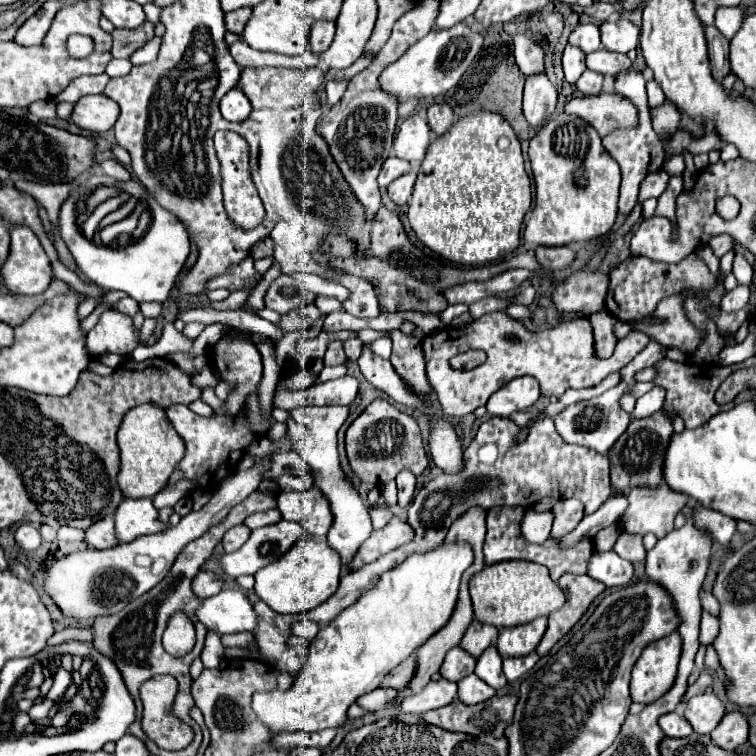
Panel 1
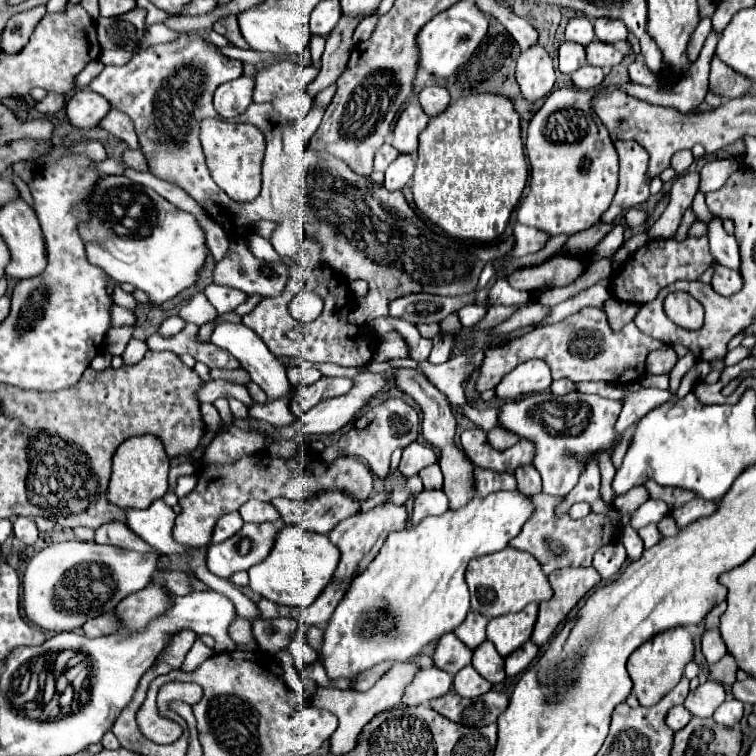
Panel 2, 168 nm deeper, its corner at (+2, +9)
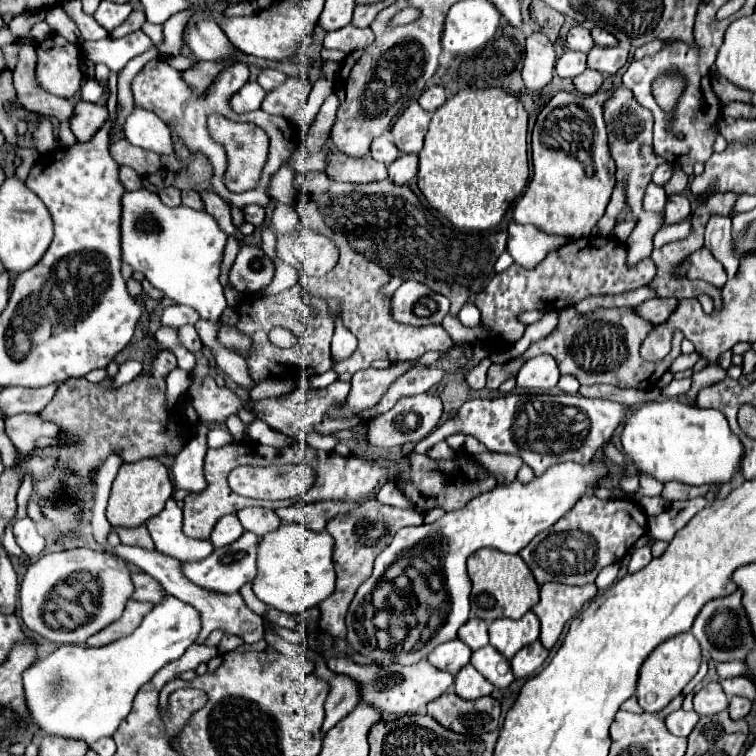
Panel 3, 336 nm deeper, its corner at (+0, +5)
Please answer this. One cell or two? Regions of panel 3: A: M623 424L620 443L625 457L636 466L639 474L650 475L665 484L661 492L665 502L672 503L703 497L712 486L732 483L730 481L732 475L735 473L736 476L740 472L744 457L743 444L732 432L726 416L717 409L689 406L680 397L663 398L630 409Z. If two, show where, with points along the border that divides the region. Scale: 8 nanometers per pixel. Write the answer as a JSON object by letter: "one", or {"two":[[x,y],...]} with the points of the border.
{"A":{"two":[[665,484],[668,481],[678,481],[689,485],[706,484],[711,486]]}}

